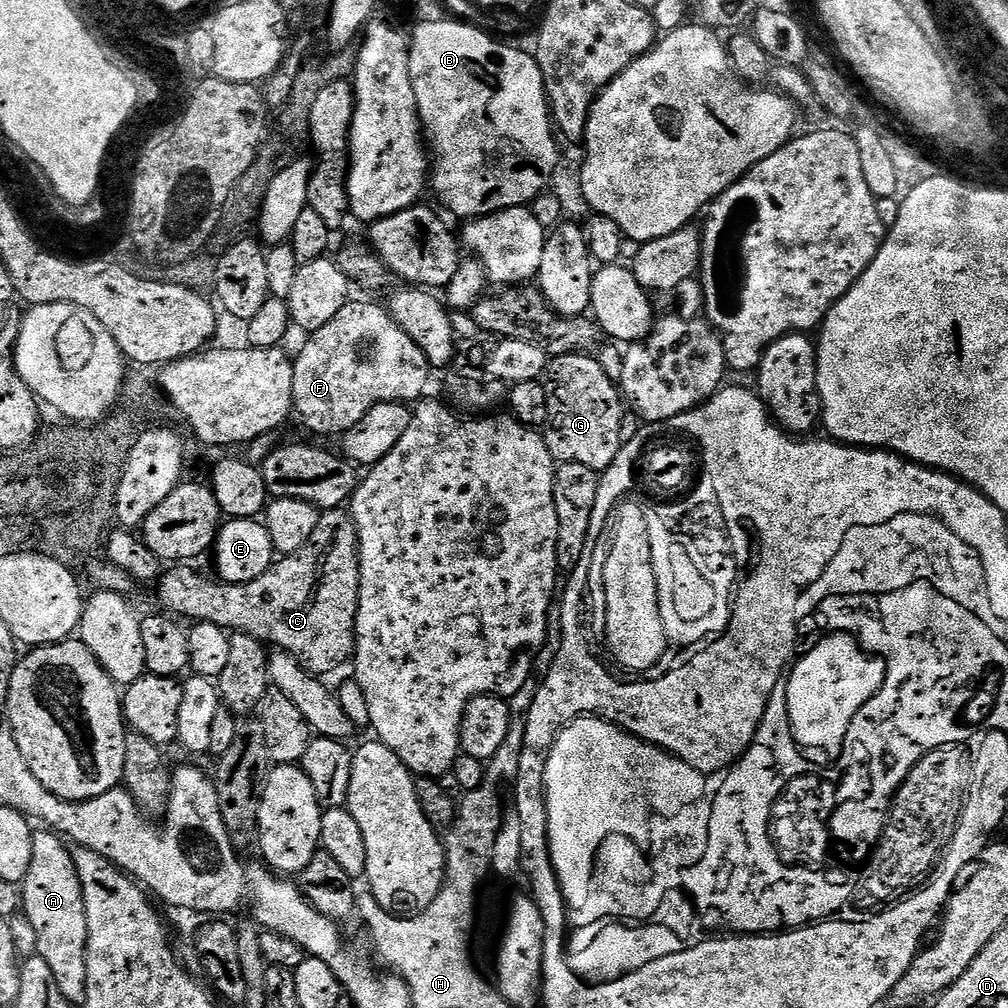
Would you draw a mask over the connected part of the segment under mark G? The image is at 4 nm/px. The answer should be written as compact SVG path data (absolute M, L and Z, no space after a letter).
M571 353L549 363L546 387L548 422L542 435L553 460L560 464L582 462L595 472L605 472L618 458L624 436L626 404L618 384L606 376L595 355Z

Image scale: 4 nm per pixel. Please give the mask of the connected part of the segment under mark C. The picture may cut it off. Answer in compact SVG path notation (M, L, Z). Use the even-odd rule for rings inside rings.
M343 507L329 508L314 526L314 534L296 552L281 555L262 578L249 584L226 584L219 579L207 580L192 566L172 566L161 575L158 587L163 604L171 615L188 622L213 624L225 630L248 632L261 642L273 640L277 649L299 658L313 674L332 672L339 664L353 659L356 651L356 615L360 601L360 543L351 511Z

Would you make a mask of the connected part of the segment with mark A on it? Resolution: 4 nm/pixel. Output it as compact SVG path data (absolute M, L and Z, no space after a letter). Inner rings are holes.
M51 830L33 831L34 855L30 857L30 870L22 885L22 915L30 918L30 926L38 934L36 955L42 957L46 966L50 966L50 974L54 974L54 982L58 982L58 990L62 990L62 998L73 1006L83 1006L86 1002L86 906L82 898L82 886L78 878L78 870L72 861L69 845Z

